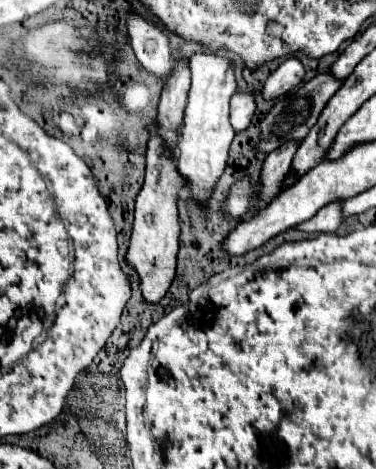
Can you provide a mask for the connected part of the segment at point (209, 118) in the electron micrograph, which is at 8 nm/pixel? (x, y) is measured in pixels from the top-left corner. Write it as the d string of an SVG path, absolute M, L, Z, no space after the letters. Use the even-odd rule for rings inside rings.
M197 51L191 55L189 61L191 89L185 107L181 139L177 145L177 167L179 173L187 179L187 189L191 191L193 199L201 203L213 191L227 163L227 151L235 135L229 123L229 101L231 95L237 91L237 79L233 61L227 57L219 57L217 53Z

